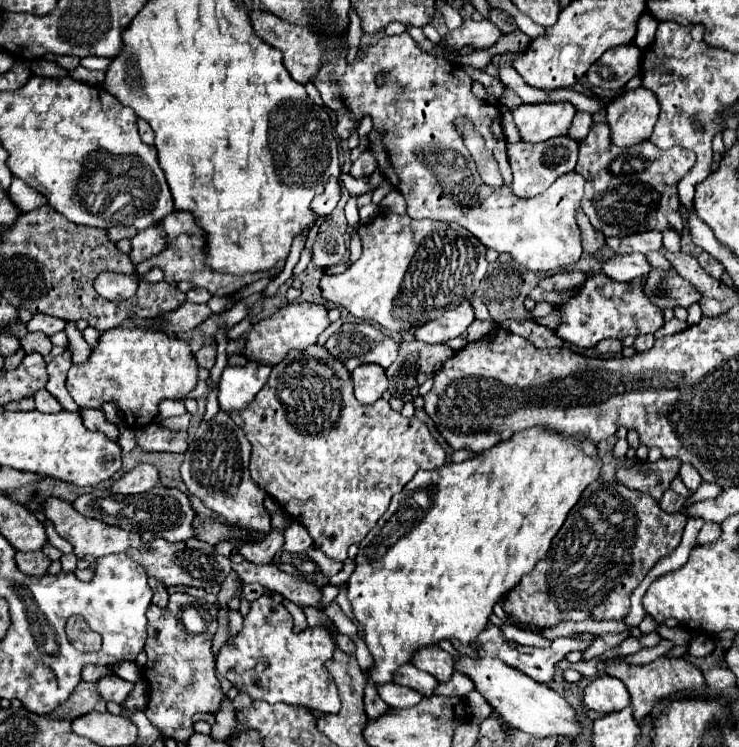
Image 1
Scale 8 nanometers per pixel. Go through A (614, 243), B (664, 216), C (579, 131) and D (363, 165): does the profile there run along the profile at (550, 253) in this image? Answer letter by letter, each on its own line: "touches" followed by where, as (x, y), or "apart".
A: apart
B: touches (583, 187)
C: apart
D: touches (374, 157)

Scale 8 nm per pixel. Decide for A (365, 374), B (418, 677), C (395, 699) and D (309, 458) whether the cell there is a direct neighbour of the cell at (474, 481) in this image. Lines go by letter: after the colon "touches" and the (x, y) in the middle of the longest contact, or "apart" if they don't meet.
A: apart
B: touches (398, 669)
C: touches (384, 684)
D: touches (398, 492)

